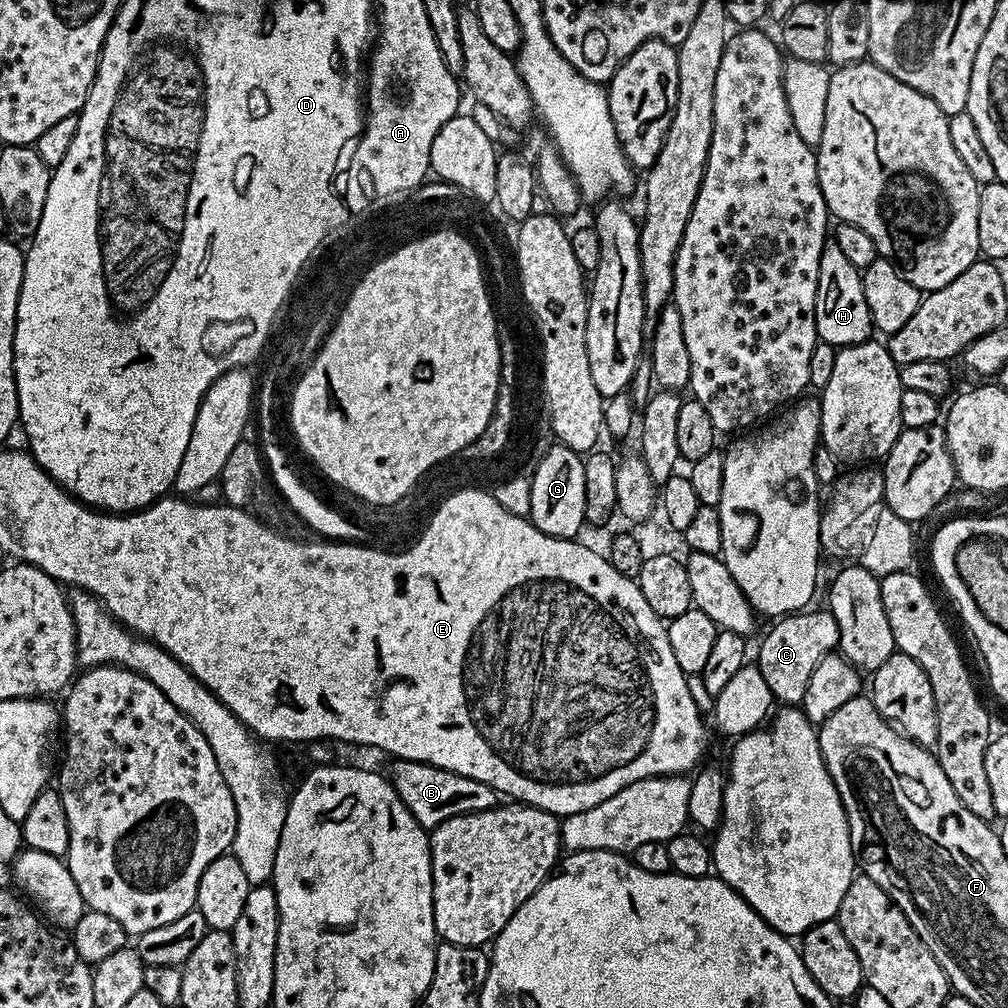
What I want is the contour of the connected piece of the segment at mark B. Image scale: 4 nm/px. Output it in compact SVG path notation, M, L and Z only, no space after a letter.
M393 759L391 763L390 779L394 790L425 830L437 828L442 822L455 816L497 807L498 793L474 778L448 772L445 768L435 768L433 764L424 764L421 760Z

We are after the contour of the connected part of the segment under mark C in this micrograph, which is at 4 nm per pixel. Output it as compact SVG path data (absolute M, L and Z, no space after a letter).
M801 610L793 612L791 616L779 617L760 644L760 673L762 678L766 678L766 686L770 686L773 701L784 706L803 705L814 666L818 666L824 656L835 653L840 643L838 622L832 617L831 611L812 611Z

